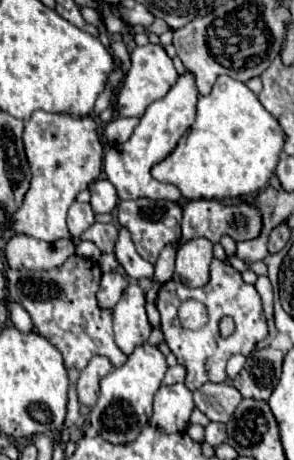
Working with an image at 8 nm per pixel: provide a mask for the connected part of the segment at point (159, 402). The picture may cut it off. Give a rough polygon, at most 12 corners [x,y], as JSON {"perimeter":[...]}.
{"perimeter":[[185,384],[161,386],[153,424],[168,434],[184,431],[193,408]]}

